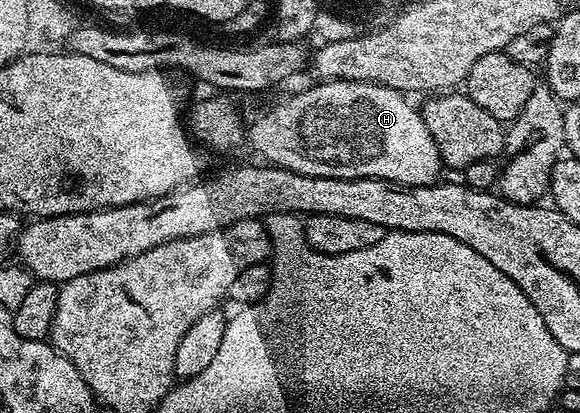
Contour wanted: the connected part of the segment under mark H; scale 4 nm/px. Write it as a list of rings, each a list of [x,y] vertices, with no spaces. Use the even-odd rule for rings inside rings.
[[[328,79],[325,81],[315,82],[315,87],[310,87],[307,91],[302,91],[299,95],[286,95],[279,103],[274,103],[267,109],[263,115],[258,115],[254,119],[254,124],[249,124],[248,139],[250,135],[250,143],[263,155],[267,164],[283,167],[289,171],[295,171],[301,175],[308,177],[328,177],[329,179],[387,179],[388,181],[396,181],[403,183],[409,187],[419,187],[420,185],[428,185],[435,182],[439,178],[438,175],[444,171],[444,164],[440,153],[436,149],[436,141],[432,141],[432,137],[428,133],[428,129],[422,120],[421,110],[417,106],[413,107],[409,103],[407,96],[401,91],[394,91],[392,88],[385,87],[384,84],[362,82],[360,80],[350,79]]]

